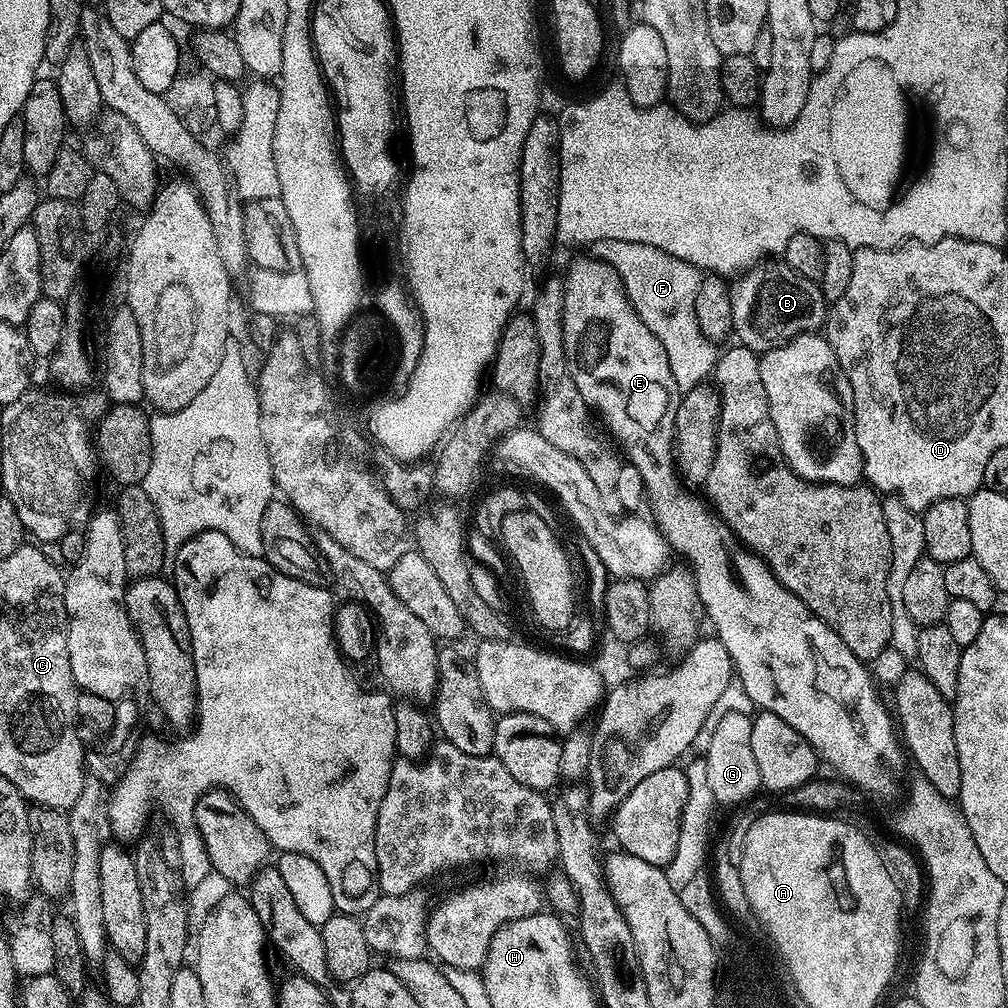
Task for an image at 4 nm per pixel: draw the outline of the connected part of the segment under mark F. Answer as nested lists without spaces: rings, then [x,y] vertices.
[[[600,240],[591,245],[590,252],[616,271],[638,318],[642,318],[650,334],[662,342],[662,350],[666,350],[666,358],[670,358],[670,374],[674,374],[680,393],[690,392],[705,383],[716,367],[718,348],[698,330],[698,314],[694,314],[694,301],[698,299],[702,279],[700,269],[645,244]]]

